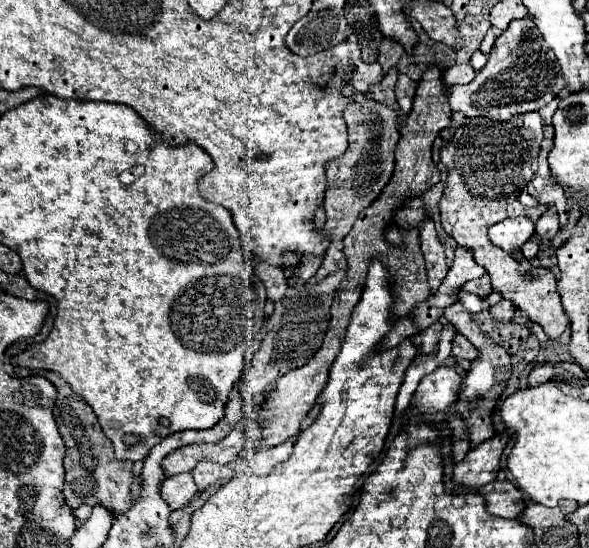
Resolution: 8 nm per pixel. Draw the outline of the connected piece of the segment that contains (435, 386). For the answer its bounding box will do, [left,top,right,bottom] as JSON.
[413,366,461,414]

